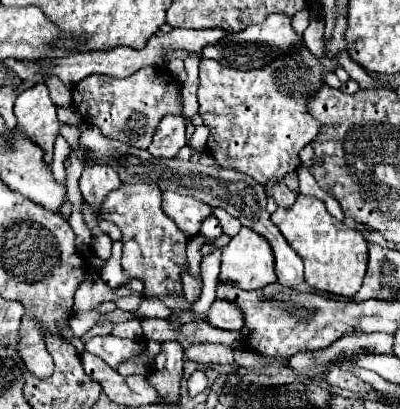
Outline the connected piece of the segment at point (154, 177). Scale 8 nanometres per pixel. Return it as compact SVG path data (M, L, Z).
M80 126L82 134L80 134L80 146L76 150L78 160L92 164L92 162L104 162L112 168L116 168L120 180L126 182L150 182L150 184L158 184L160 190L172 190L184 196L194 196L206 204L220 206L224 208L228 214L232 214L234 218L238 218L242 222L242 226L252 228L256 234L264 236L268 240L268 244L272 246L274 258L276 258L276 276L278 282L282 286L298 286L304 282L304 270L302 270L302 258L290 248L290 244L284 240L284 236L280 234L280 230L276 230L276 226L270 222L270 214L266 212L266 192L264 186L258 184L254 178L230 170L230 168L210 168L204 166L200 162L184 162L180 158L172 158L172 160L164 160L164 158L154 158L148 150L138 150L132 148L124 142L106 138L100 128L96 126Z

